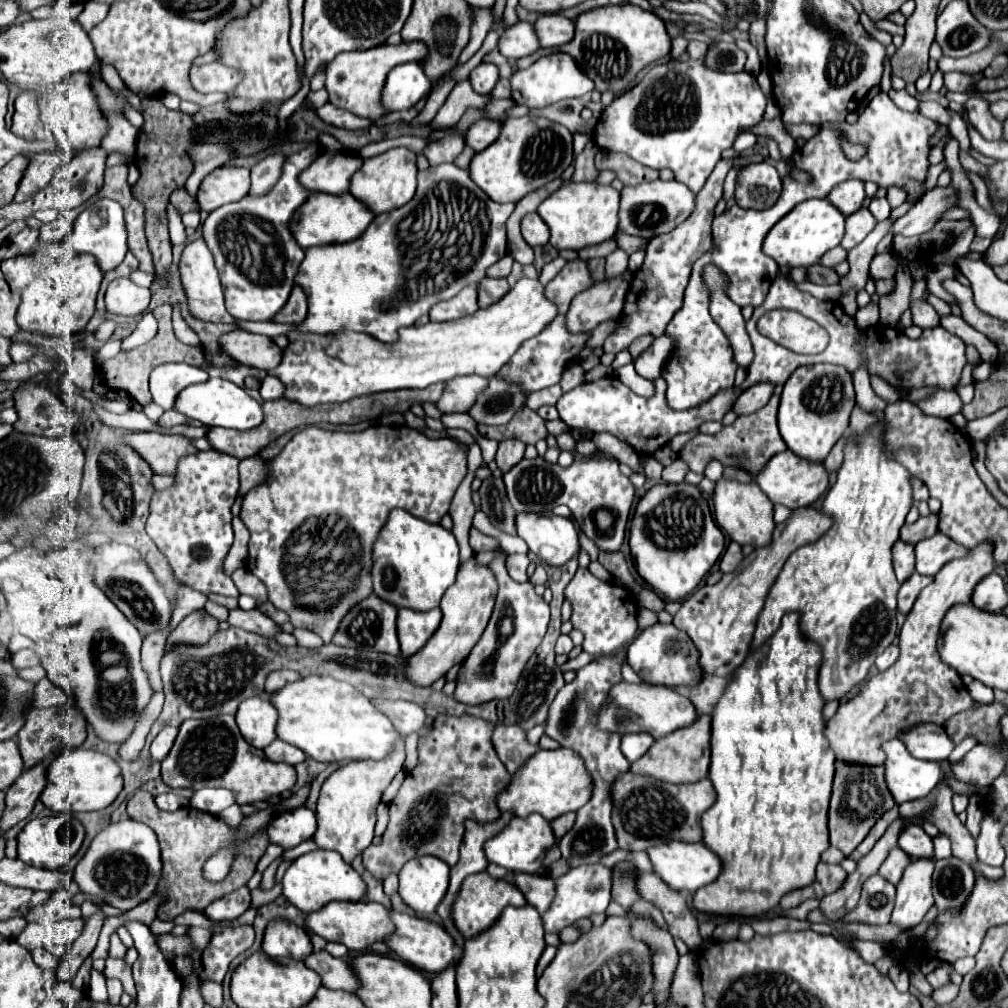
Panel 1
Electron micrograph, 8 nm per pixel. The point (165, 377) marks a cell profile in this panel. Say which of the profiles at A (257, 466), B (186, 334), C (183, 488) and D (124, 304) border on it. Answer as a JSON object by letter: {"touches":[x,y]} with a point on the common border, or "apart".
{"A":"apart","B":"apart","C":"apart","D":"apart"}

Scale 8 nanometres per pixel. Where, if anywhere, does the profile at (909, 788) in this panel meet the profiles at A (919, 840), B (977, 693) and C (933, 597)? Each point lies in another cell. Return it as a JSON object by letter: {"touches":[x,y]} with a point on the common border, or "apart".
{"A":"apart","B":"apart","C":{"touches":[882,748]}}

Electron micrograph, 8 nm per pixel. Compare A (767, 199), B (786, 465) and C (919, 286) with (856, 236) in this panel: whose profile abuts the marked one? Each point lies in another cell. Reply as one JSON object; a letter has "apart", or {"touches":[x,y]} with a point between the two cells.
{"A":"apart","B":"apart","C":"apart"}

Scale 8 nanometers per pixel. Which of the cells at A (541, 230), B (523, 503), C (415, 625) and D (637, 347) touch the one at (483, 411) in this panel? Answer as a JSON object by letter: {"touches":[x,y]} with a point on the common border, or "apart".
{"A":"apart","B":"apart","C":"apart","D":"apart"}

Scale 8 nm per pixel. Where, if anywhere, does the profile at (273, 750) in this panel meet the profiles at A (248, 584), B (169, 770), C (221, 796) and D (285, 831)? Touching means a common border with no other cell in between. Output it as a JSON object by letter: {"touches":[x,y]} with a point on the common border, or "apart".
{"A":"apart","B":{"touches":[276,761]},"C":"apart","D":"apart"}

